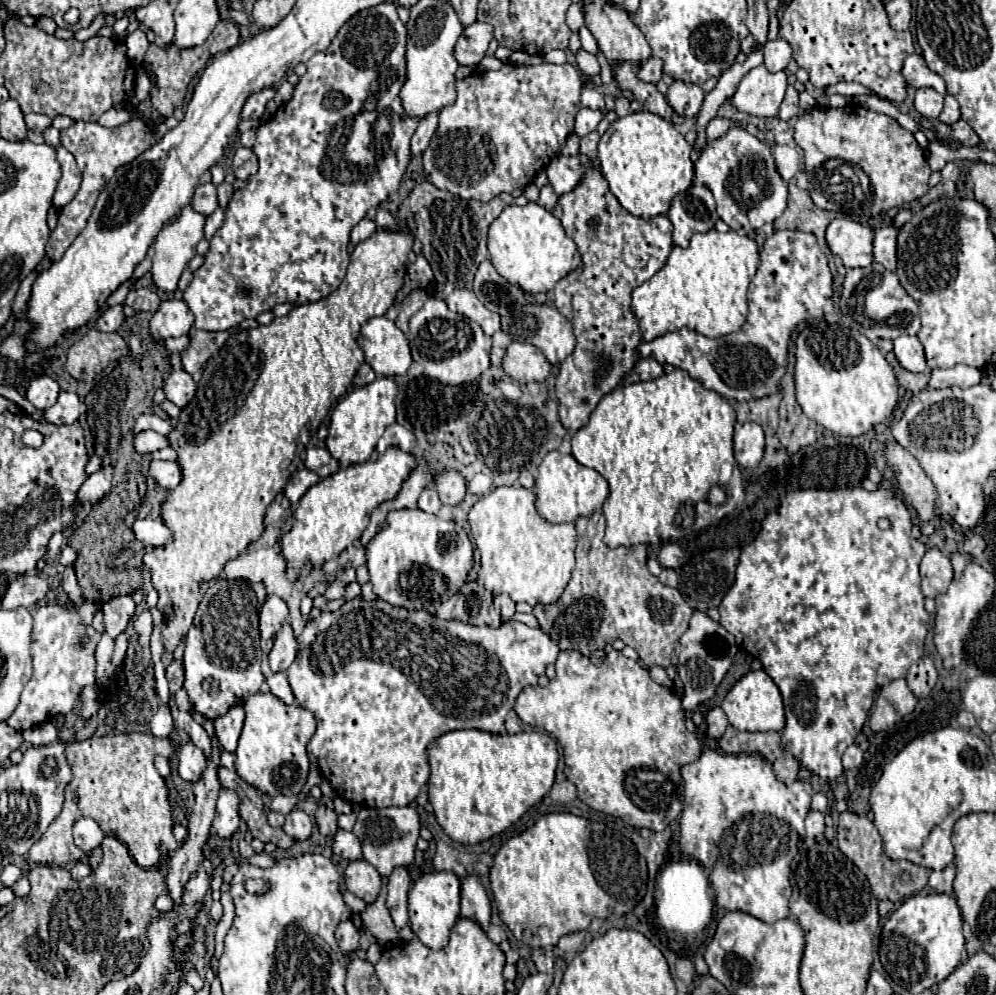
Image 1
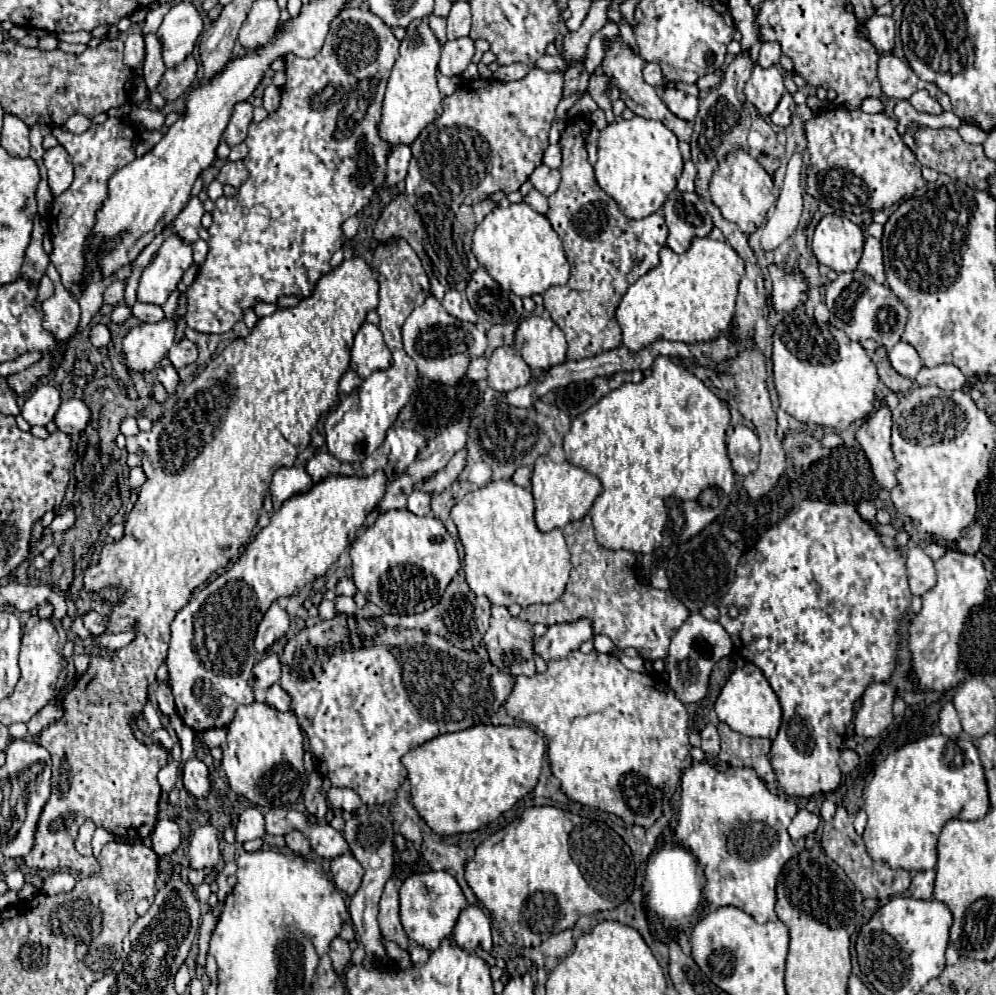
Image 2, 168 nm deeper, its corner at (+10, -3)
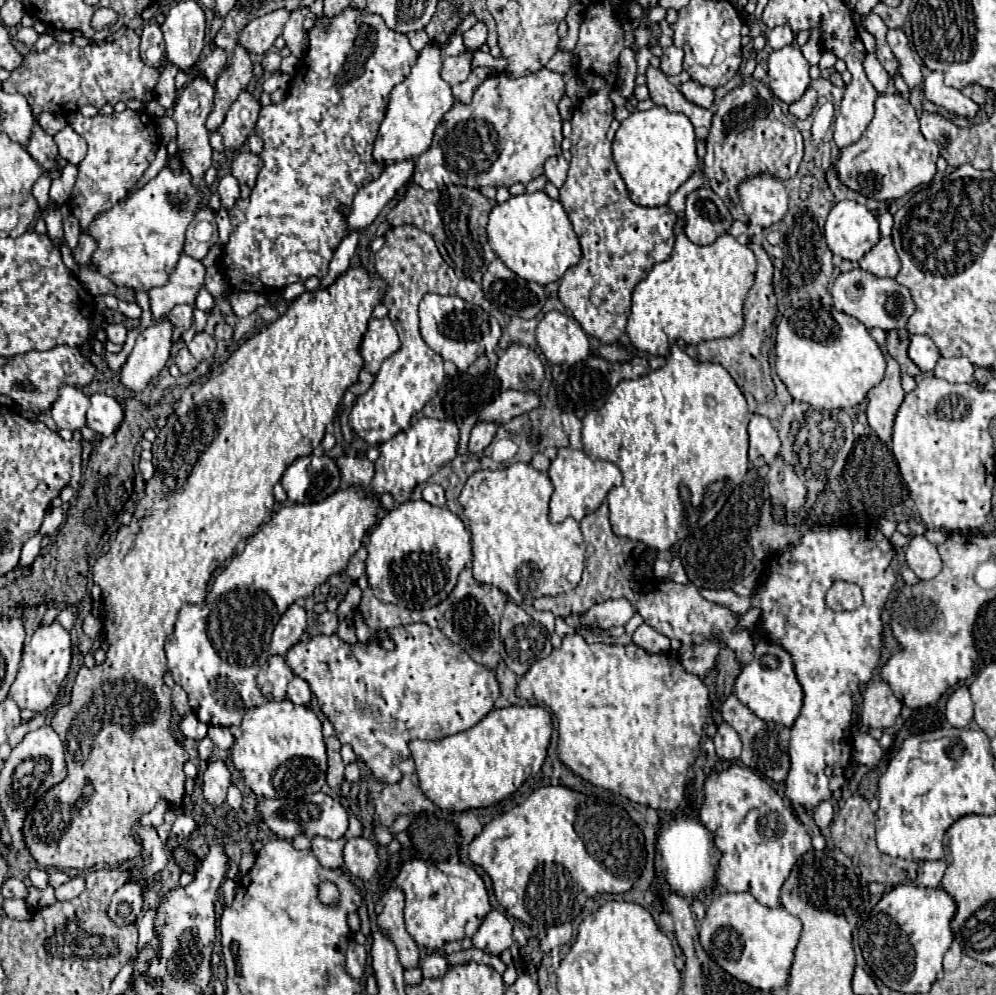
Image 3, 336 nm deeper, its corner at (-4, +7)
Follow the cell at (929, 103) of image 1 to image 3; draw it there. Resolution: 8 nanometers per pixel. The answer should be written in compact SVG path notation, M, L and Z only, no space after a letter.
M929 72L925 76L923 94L929 102L945 108L947 112L951 112L955 116L975 118L975 114L979 112L979 104L965 98L961 94L961 90L955 90L955 88L949 88L943 84L943 72Z

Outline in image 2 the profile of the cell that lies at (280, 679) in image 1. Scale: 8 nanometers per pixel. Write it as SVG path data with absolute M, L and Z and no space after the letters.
M273 684L267 690L267 704L279 712L287 712L287 710L291 710L291 696L279 684Z

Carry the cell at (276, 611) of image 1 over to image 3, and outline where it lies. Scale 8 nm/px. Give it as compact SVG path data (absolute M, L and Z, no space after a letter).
M291 604L273 630L269 652L271 654L285 654L293 644L299 642L305 628L307 628L305 608L301 608L299 604Z

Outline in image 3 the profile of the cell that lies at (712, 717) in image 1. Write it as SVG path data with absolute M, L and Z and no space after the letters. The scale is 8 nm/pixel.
M723 722L717 728L717 734L715 734L713 742L715 742L719 758L725 758L725 760L737 760L739 758L739 754L741 754L741 740L739 740L737 732L727 722Z

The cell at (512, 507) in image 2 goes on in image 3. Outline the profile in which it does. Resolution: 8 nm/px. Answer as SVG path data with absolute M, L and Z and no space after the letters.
M523 462L511 464L503 470L481 470L469 476L465 488L459 494L459 502L469 520L473 536L473 576L479 584L497 586L503 594L511 596L519 604L529 598L535 600L541 596L565 594L579 584L585 560L585 540L579 530L579 522L573 518L567 518L561 524L551 524L551 492L553 486L549 476Z

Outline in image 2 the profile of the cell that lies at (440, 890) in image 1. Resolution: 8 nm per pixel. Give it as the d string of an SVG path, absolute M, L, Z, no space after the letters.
M445 871L425 872L425 874L409 876L401 884L399 900L401 900L399 918L401 918L405 934L417 946L427 948L429 952L435 952L439 948L441 940L451 936L455 922L459 918L459 912L467 906L467 900L457 884L457 880Z

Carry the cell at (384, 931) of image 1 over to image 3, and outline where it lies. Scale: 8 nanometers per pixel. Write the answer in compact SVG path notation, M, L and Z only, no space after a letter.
M439 952L427 954L427 956L423 958L423 962L421 962L421 972L423 972L423 976L431 976L431 978L443 976L443 972L447 972L447 968L449 968L449 964L447 964L447 960L445 960Z

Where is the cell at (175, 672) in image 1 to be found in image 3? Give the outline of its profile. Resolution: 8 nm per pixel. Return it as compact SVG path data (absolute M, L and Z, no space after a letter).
M179 684L173 686L173 708L177 710L179 716L185 716L191 710L191 706L187 702L187 692Z

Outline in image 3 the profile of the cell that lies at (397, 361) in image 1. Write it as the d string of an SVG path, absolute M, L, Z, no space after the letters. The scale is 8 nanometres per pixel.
M387 316L379 320L375 318L369 322L369 328L361 342L361 356L365 360L365 368L371 374L377 374L381 364L399 348L401 348L401 342L397 338L395 326Z

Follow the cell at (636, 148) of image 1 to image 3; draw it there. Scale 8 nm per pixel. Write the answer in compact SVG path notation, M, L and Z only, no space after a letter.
M653 106L647 112L635 110L621 122L613 140L613 160L627 184L629 196L639 206L665 206L671 194L697 170L693 124L685 114Z

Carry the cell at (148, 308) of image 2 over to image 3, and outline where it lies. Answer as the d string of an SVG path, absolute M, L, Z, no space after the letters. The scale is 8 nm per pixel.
M181 304L181 306L175 306L167 318L175 324L175 326L181 326L181 328L189 328L191 326L191 320L193 320L193 308L187 306L187 304Z

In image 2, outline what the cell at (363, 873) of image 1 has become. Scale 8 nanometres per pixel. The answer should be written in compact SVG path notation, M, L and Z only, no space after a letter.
M349 852L337 856L335 860L331 860L331 864L333 864L333 882L335 882L335 886L339 890L347 892L349 896L353 896L361 886L363 866Z

